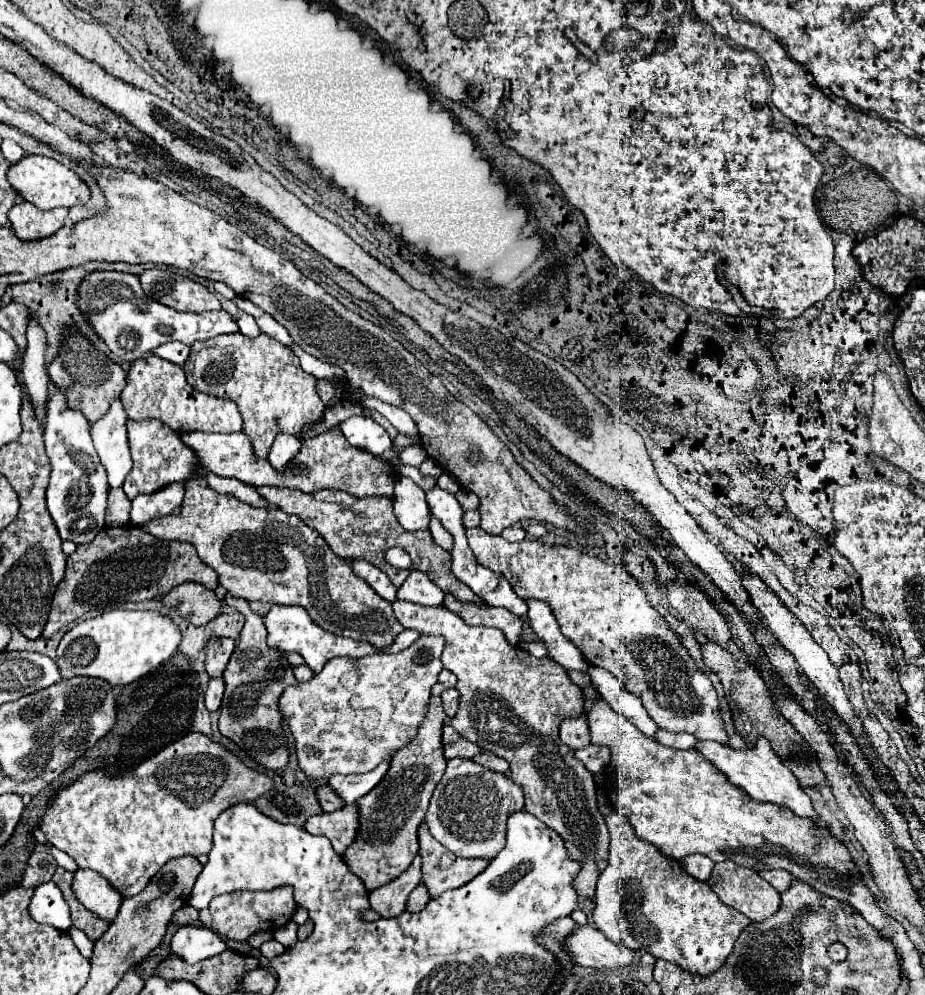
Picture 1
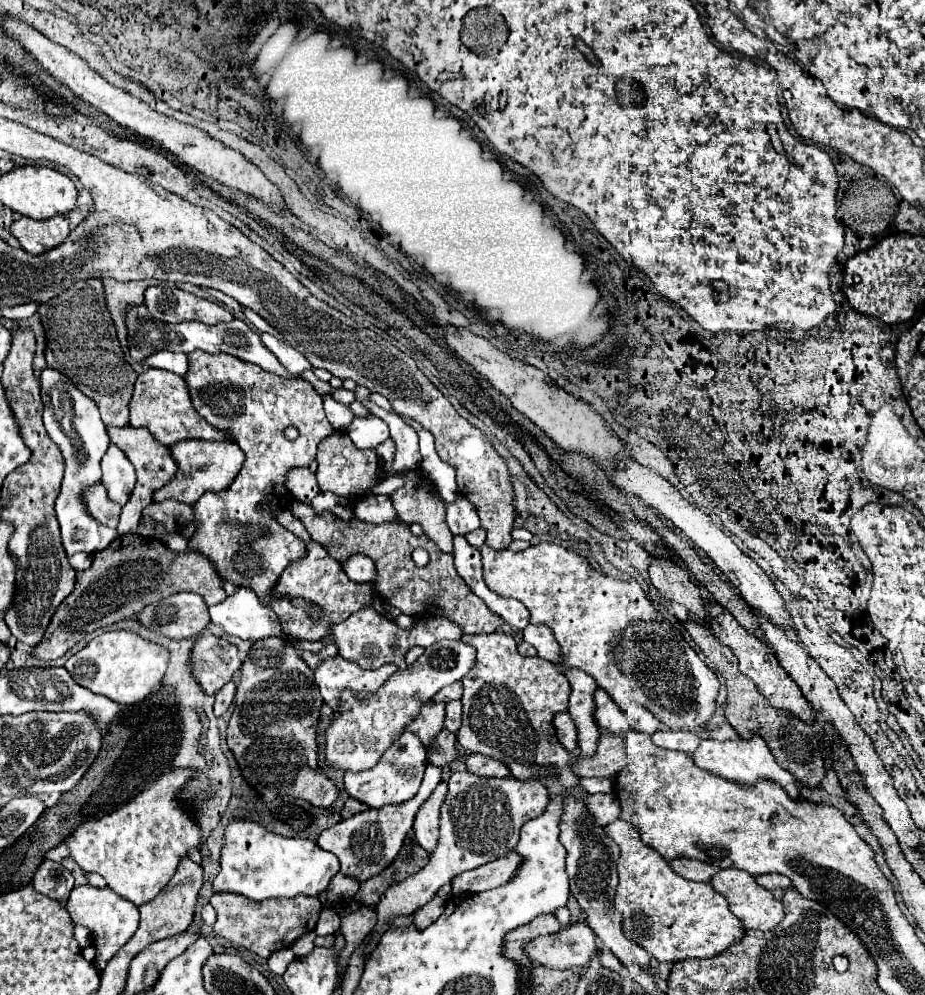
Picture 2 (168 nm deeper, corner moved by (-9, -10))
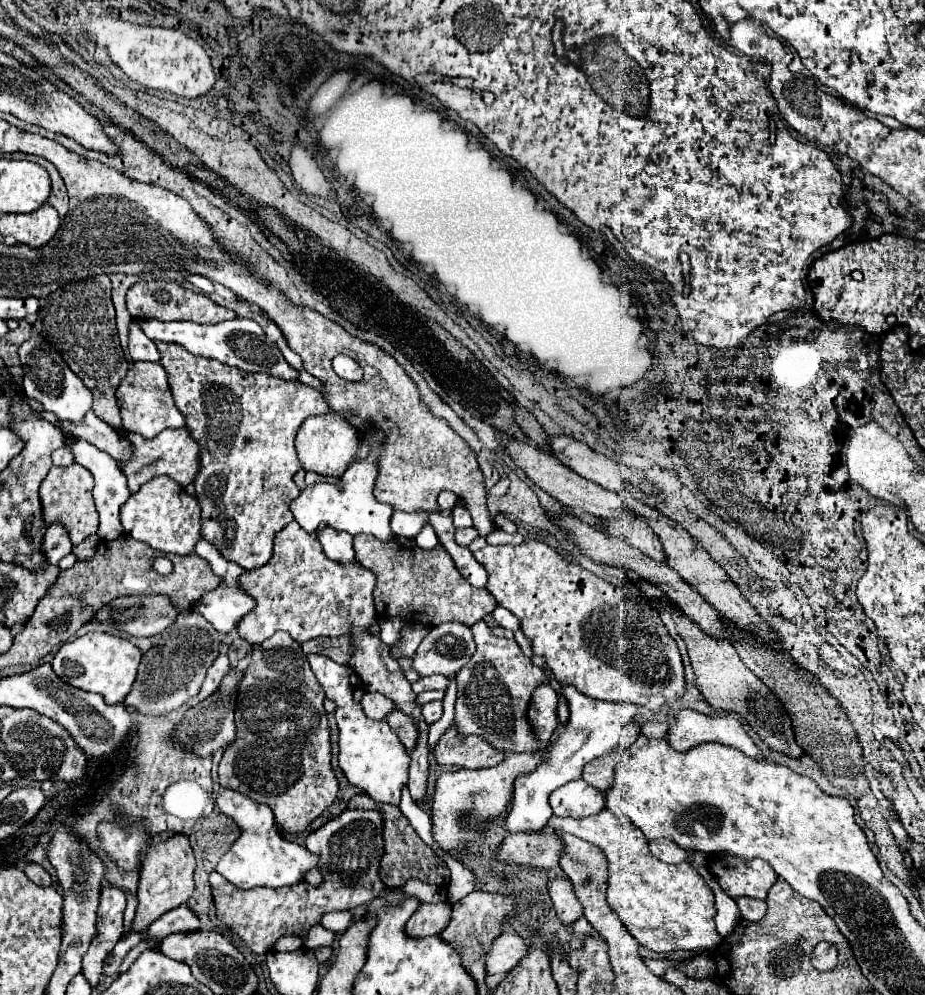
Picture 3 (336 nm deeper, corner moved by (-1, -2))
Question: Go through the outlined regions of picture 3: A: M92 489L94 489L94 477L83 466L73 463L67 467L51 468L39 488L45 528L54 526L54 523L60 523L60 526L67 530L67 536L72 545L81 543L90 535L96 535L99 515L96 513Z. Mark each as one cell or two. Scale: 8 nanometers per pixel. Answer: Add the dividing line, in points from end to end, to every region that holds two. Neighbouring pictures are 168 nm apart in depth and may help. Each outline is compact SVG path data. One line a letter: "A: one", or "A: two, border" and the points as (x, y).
A: one

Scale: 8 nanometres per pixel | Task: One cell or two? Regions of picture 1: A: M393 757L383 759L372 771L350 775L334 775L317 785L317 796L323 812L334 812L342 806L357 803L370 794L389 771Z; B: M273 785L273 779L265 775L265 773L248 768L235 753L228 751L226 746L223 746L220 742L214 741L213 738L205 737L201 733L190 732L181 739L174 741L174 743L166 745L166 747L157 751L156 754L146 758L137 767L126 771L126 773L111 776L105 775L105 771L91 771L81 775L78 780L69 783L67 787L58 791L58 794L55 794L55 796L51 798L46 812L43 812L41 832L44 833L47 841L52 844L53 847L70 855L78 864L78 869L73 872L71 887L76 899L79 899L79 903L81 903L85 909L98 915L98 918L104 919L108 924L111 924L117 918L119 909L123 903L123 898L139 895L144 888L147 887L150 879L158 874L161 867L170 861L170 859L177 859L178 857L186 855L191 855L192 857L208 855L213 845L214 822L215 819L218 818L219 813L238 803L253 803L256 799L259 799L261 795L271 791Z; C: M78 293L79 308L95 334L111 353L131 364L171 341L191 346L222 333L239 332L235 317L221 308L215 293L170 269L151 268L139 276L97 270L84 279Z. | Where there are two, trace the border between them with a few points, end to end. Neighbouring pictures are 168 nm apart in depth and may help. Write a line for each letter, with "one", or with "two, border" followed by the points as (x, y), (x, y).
A: two, border (324, 782), (335, 793), (345, 804)
B: two, border (78, 868), (96, 870), (123, 897)
C: two, border (139, 276), (143, 292), (165, 306), (192, 312), (220, 309)

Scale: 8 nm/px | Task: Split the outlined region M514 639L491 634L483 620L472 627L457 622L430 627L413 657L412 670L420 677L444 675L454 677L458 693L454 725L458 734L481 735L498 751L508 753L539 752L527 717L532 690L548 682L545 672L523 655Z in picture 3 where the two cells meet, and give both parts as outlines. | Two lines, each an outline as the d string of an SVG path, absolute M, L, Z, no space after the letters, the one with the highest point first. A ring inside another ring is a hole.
M483 620L470 629L476 644L475 654L454 676L458 687L454 725L458 734L481 735L498 751L539 752L540 747L531 731L527 709L532 690L548 682L545 672L523 655L515 638L495 637Z
M457 622L441 623L430 627L427 635L421 640L413 657L412 670L420 677L431 675L454 677L469 662L470 657L473 657L475 650L476 644L469 626Z

